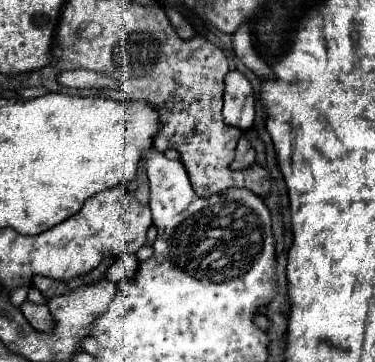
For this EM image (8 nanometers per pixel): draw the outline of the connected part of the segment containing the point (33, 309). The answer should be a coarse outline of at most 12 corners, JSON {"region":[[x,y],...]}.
{"region":[[25,301],[21,305],[25,319],[35,331],[55,329],[47,305]]}

